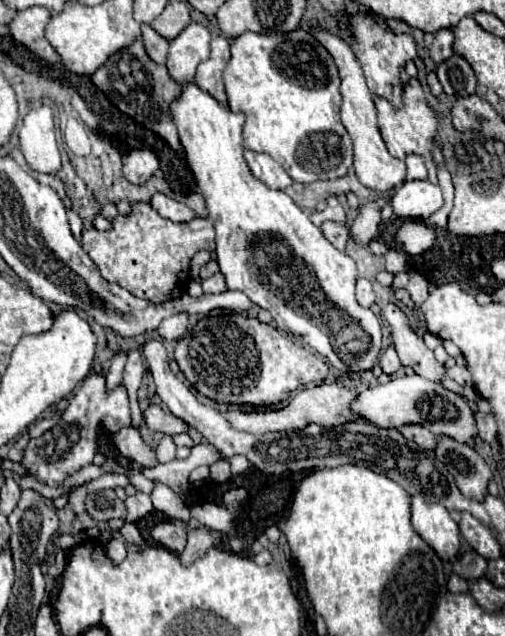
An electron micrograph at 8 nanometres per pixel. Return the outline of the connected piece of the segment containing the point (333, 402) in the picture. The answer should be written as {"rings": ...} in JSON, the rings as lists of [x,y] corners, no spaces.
{"rings":[[[319,384],[313,388],[305,388],[301,392],[297,392],[297,396],[285,406],[285,408],[267,408],[267,410],[259,410],[259,412],[243,412],[243,410],[227,410],[223,412],[223,416],[229,420],[229,424],[235,430],[243,430],[243,432],[251,432],[251,434],[265,434],[265,432],[293,432],[293,430],[301,430],[307,424],[315,422],[321,426],[339,426],[345,422],[363,422],[359,416],[355,416],[349,410],[349,402],[357,396],[357,392],[351,392],[343,386],[337,384]]]}

